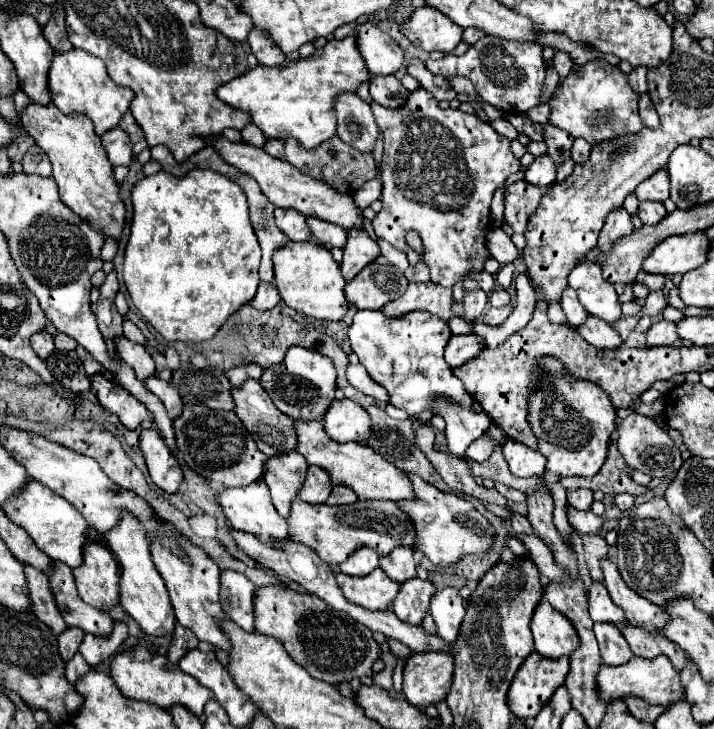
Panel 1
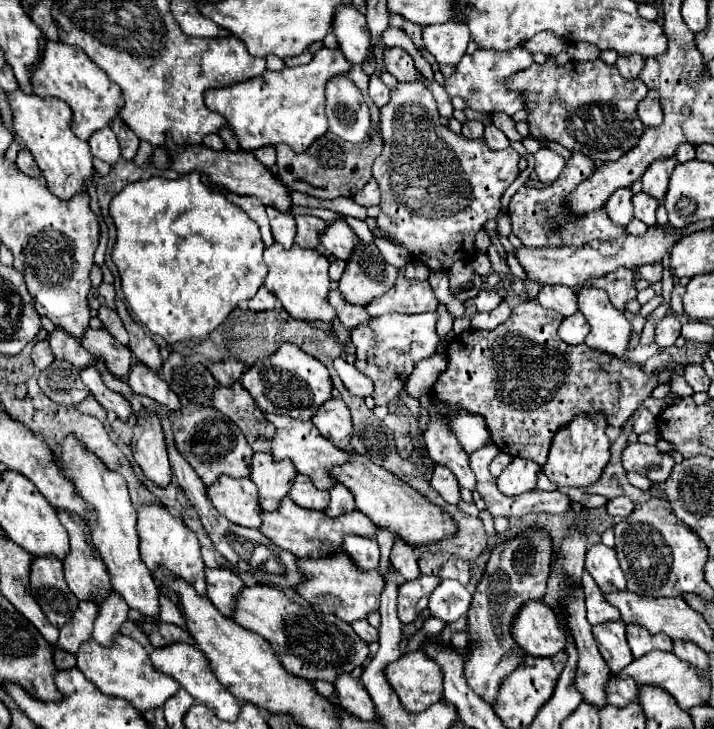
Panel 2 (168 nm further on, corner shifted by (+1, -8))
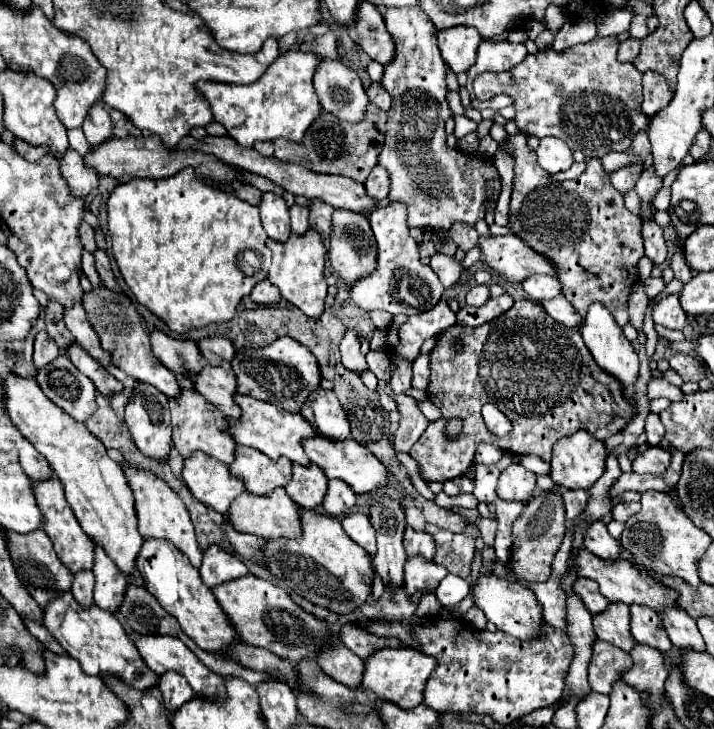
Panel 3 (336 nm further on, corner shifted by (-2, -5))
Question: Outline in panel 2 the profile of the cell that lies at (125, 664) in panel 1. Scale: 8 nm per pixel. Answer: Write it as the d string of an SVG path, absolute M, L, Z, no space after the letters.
M123 634L115 636L115 644L111 648L103 648L95 644L93 640L85 642L81 650L77 652L77 668L89 678L103 694L107 696L119 696L131 702L139 712L149 712L155 708L161 708L171 696L177 694L181 688L177 680L171 676L159 672L153 668L149 660L149 652L133 638L127 638Z

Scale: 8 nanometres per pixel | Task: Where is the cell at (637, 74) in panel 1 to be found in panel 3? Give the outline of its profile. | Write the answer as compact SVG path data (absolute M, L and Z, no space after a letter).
M628 37L626 41L622 41L622 43L620 43L618 59L620 59L620 61L634 61L634 59L636 59L636 55L638 55L638 51L640 51L640 41L636 41L636 39Z

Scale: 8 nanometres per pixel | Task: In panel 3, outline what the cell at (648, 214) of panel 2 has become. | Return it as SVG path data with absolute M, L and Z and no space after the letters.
M648 167L648 169L644 169L642 171L642 175L640 175L640 179L638 179L638 183L636 183L636 193L640 195L640 199L642 201L652 201L652 197L654 197L654 193L662 187L662 177L658 177L656 175L656 171L654 171L654 167Z

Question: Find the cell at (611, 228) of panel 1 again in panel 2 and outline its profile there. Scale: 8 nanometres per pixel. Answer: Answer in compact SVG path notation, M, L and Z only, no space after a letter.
M619 188L613 192L609 202L605 204L607 216L613 220L613 224L627 226L633 220L633 204L631 204L631 188Z

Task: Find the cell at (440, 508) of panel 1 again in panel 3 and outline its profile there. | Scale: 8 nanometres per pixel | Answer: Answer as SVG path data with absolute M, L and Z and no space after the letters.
M322 435L308 437L304 441L304 451L306 451L308 459L312 463L316 463L324 471L324 475L328 479L342 479L342 481L346 481L354 489L354 493L358 493L358 495L382 491L384 485L386 485L386 475L388 475L386 467L364 445L360 445L352 437L348 437L344 441L328 439L328 437L322 437Z

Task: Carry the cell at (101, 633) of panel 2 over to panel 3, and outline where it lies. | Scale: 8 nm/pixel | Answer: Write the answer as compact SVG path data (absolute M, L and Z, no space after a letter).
M94 545L92 571L96 575L94 603L108 611L116 611L124 599L128 577L124 573L120 573L116 563L108 557L108 553L104 553L104 549L100 549L100 545Z

